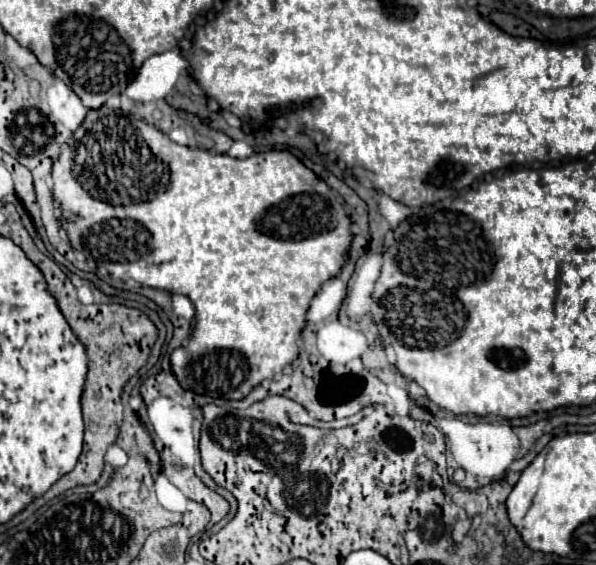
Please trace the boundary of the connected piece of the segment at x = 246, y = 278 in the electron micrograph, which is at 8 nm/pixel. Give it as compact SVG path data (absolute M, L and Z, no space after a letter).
M88 110L82 128L74 134L74 152L70 160L54 160L52 164L52 178L54 188L52 196L60 206L60 222L68 234L72 250L78 250L90 258L98 268L106 268L112 278L120 280L136 280L144 286L164 288L168 292L184 294L192 300L196 308L194 328L190 334L190 342L176 348L170 354L170 370L180 382L184 390L204 394L210 398L224 398L224 400L242 400L254 386L262 380L274 378L282 368L290 366L298 358L298 340L300 332L306 322L306 310L310 300L318 292L320 284L334 278L340 268L344 266L344 254L350 248L352 234L350 234L350 216L340 202L338 194L326 186L312 170L308 170L296 156L282 150L270 150L246 160L230 158L228 154L210 154L208 150L192 150L188 146L180 146L172 142L166 134L160 134L154 126L136 126L132 118L120 114L106 114L110 110Z

